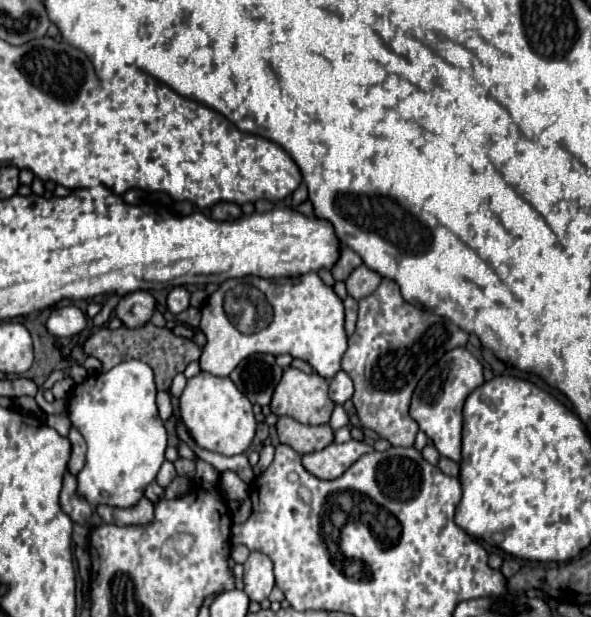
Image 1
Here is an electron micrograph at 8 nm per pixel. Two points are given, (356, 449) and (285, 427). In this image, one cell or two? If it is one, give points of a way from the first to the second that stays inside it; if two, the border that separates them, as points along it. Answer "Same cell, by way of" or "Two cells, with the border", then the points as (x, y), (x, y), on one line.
Two cells, with the border (301, 455), (311, 454), (312, 452), (319, 452), (320, 450), (326, 448), (326, 446), (329, 446), (334, 441)

